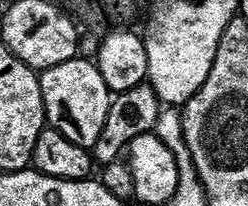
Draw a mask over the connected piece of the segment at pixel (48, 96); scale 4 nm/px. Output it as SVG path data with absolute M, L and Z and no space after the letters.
M82 60L60 63L60 67L45 70L41 74L42 94L49 128L60 131L60 135L64 135L64 139L72 139L72 143L93 150L104 131L104 125L108 123L112 94L97 64L93 60Z

